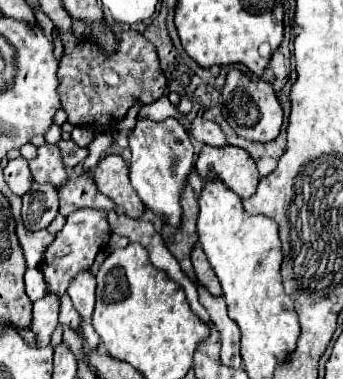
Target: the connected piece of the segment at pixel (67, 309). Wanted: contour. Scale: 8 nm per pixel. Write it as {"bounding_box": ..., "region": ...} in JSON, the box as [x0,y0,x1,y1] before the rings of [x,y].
{"bounding_box":[58,294,81,334],"region":[[[64,294],[64,296],[61,297],[60,301],[61,305],[58,319],[59,322],[62,324],[69,325],[81,334],[81,317],[78,312],[73,308],[73,304],[68,294]]]}

